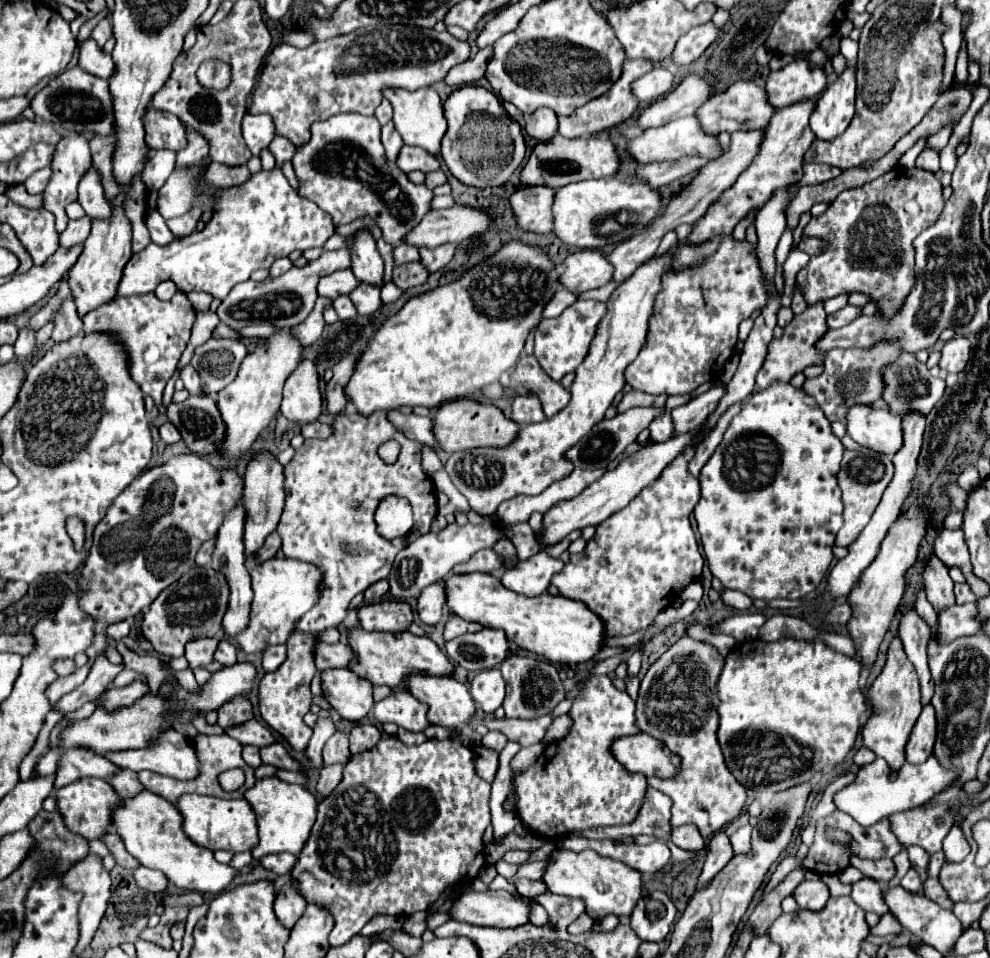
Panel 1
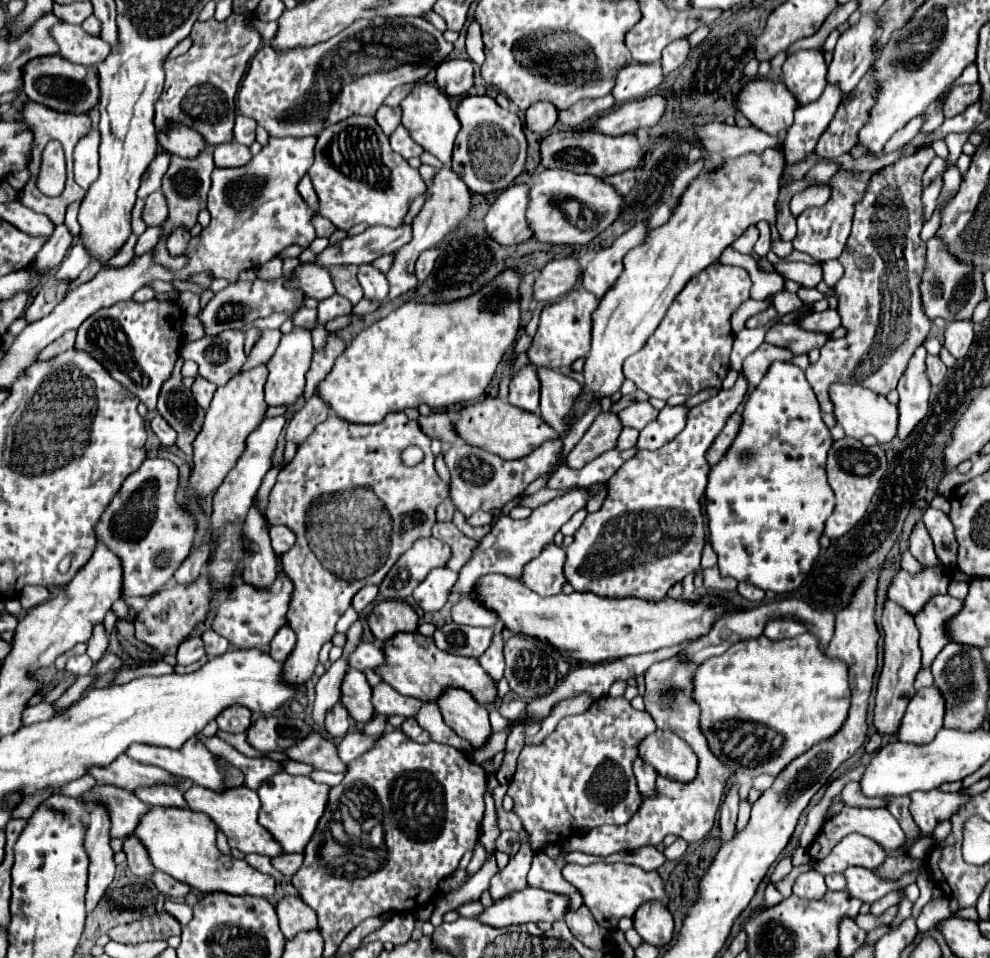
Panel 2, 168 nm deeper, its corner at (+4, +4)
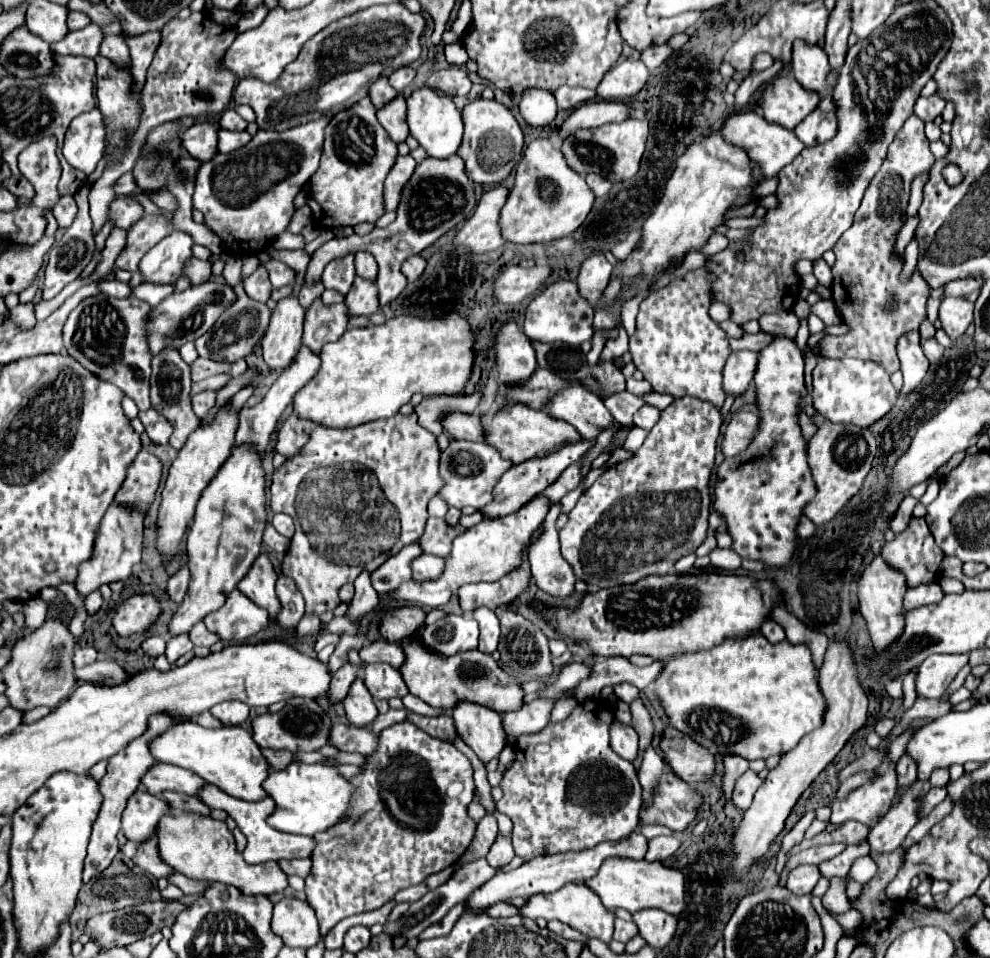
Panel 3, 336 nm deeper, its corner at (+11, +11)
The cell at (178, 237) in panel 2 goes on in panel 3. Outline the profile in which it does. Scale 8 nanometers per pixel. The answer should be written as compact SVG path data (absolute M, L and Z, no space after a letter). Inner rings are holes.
M180 230L168 234L168 238L162 238L140 260L140 274L144 282L176 284L184 276L184 266L194 256L192 246L192 236Z

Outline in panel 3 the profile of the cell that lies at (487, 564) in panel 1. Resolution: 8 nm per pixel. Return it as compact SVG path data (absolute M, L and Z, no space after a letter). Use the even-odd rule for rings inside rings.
M428 518L424 534L416 540L420 548L426 554L434 554L440 558L448 556L448 550L452 550L452 542L456 536L460 536L464 528L460 524L450 526L444 518Z

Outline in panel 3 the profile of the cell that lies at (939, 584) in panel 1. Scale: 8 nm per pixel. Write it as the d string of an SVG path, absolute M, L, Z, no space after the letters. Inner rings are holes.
M906 496L906 498L900 502L896 514L890 518L890 528L892 528L896 534L898 534L900 530L904 530L904 526L908 526L916 502L918 502L918 500L914 500L912 496Z

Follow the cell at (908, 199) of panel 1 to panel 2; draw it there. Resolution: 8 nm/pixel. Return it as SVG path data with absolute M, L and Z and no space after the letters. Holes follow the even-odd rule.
M917 149L911 157L899 159L897 163L883 167L871 177L863 197L855 203L851 235L839 257L845 273L835 287L835 293L839 295L839 313L843 317L843 327L847 327L847 335L827 341L827 345L823 345L821 349L819 361L809 365L805 371L805 377L813 387L817 401L825 413L833 411L833 403L829 399L829 387L833 383L859 383L875 393L887 395L891 389L895 389L899 377L905 373L913 351L927 339L931 321L923 317L923 309L919 305L919 277L923 273L925 253L925 243L921 241L919 233L925 223L921 201L923 173L933 157L933 149Z

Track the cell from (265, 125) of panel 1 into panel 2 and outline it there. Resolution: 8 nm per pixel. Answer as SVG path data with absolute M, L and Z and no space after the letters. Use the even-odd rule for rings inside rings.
M237 115L237 119L235 119L235 129L233 129L233 133L235 133L235 141L237 143L241 143L241 145L251 145L253 141L255 141L255 129L257 129L257 123L255 123L255 119L251 119L251 117L245 117L245 115Z

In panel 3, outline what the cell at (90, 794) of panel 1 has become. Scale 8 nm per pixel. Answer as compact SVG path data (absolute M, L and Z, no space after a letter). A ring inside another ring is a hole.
M138 790L122 816L122 832L128 840L134 840L138 844L146 842L150 836L156 834L158 822L164 814L170 814L170 806L164 798L152 796L148 792Z

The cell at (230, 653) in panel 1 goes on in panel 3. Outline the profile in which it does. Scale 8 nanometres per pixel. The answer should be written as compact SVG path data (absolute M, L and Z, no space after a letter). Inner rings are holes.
M200 622L200 624L196 624L192 630L190 630L190 640L192 640L192 644L194 646L214 646L220 638L216 636L216 634L212 634L212 632L208 632L206 630L206 626Z

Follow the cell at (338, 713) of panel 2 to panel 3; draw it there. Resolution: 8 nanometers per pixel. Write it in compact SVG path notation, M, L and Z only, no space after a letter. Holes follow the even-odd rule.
M346 662L340 670L336 670L336 674L332 676L332 682L330 682L330 690L328 690L328 696L332 702L340 702L344 700L344 696L348 694L352 682L362 674L366 664L362 666L356 666L356 664L350 664Z

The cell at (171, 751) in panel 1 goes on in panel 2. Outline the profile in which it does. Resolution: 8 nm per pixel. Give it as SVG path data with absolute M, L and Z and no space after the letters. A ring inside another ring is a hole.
M195 737L185 741L181 749L163 749L153 745L131 745L125 755L139 763L161 767L177 777L195 781L201 787L223 791L223 777L215 765L215 755L207 751Z

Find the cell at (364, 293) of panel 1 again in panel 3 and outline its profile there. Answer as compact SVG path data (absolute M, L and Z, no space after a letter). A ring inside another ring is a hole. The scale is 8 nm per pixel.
M348 254L344 258L334 258L326 264L324 274L322 274L322 282L326 288L338 290L342 294L346 294L354 282L354 256Z

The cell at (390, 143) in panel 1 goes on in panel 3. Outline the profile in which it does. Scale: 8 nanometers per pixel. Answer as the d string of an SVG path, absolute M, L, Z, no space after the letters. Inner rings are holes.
M382 76L382 78L378 78L378 80L370 86L370 92L368 92L368 94L370 94L374 106L380 108L380 106L388 104L392 98L396 98L398 92L388 84L388 76Z

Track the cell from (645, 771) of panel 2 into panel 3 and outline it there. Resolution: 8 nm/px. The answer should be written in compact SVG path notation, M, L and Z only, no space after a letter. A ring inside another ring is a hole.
M614 720L610 726L610 746L622 758L632 762L638 754L638 736L636 736L634 728L622 724L620 720Z

